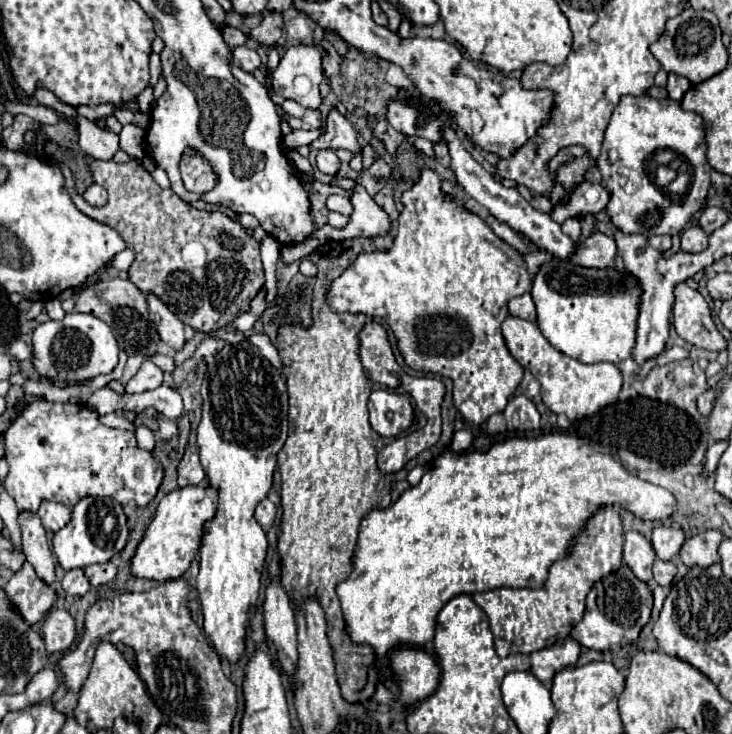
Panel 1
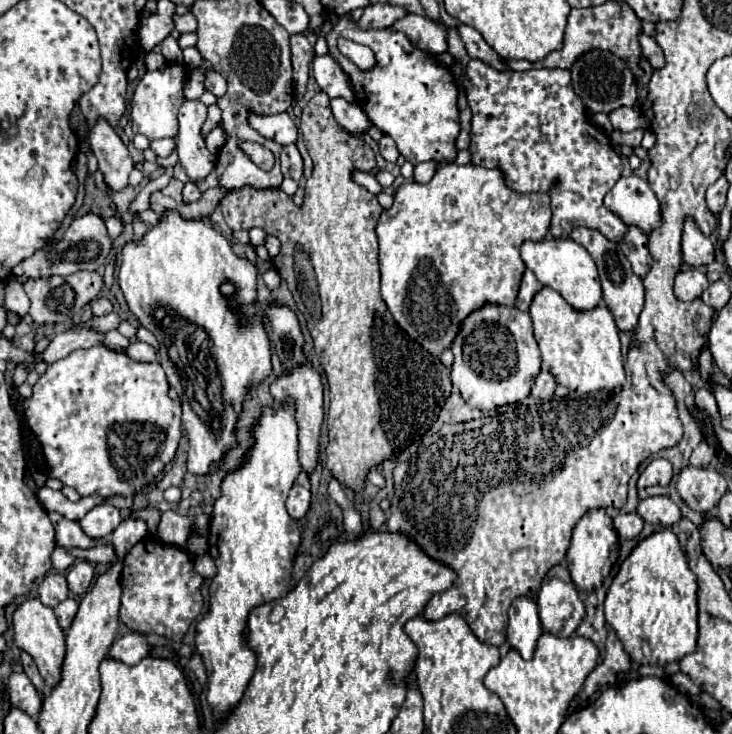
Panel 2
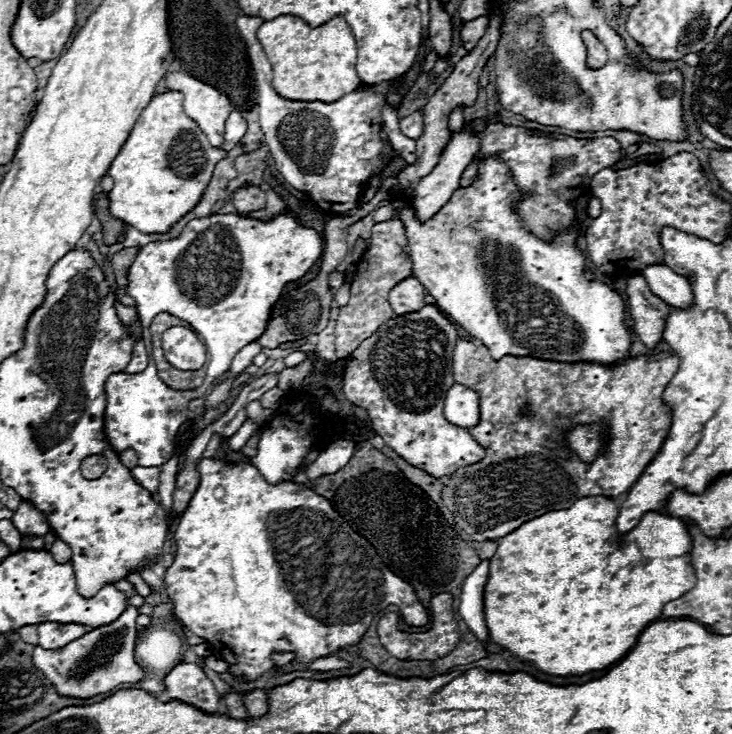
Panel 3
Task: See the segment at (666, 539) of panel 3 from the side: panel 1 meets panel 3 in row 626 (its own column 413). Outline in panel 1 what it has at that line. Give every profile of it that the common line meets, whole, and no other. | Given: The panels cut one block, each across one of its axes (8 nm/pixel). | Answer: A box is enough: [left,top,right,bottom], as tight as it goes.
[336,431,676,658]

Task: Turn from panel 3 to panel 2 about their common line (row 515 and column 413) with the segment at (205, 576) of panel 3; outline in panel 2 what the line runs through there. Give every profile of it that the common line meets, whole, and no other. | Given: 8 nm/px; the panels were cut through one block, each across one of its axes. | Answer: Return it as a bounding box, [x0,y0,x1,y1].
[376,162,552,356]

